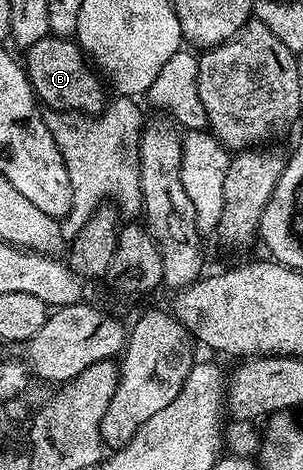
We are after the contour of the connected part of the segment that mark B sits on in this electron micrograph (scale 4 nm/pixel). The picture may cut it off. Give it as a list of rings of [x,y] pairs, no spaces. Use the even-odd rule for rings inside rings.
[[[49,33],[45,39],[34,41],[34,45],[23,52],[22,62],[36,98],[45,108],[52,107],[48,109],[53,112],[71,111],[85,115],[96,115],[104,110],[105,84],[94,70],[93,64],[80,50],[80,44],[71,38]]]

